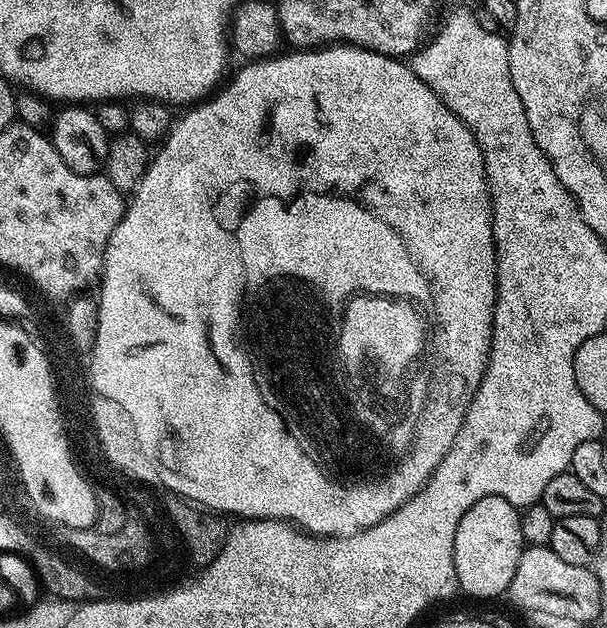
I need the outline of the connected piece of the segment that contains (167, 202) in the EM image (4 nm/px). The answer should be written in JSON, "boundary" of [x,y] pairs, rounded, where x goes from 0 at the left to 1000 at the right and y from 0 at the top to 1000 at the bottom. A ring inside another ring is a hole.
{"boundary":[[[557,68],[557,70],[554,70],[554,72],[550,72],[550,73],[547,73],[547,75],[522,75],[522,76],[517,76],[517,78],[516,78],[516,80],[514,80],[514,81],[474,81],[474,83],[476,83],[476,84],[470,84],[470,83],[465,83],[465,84],[463,84],[463,86],[461,86],[461,88],[451,88],[451,89],[448,89],[448,91],[438,91],[438,92],[435,92],[435,94],[423,94],[423,96],[418,96],[418,97],[417,97],[417,99],[415,99],[415,100],[410,100],[410,102],[405,102],[405,104],[410,104],[410,105],[407,105],[407,107],[405,107],[405,110],[397,110],[397,111],[394,111],[394,113],[392,113],[392,116],[390,116],[390,118],[387,118],[387,119],[386,119],[386,123],[384,123],[384,131],[381,131],[381,132],[379,132],[379,135],[377,135],[377,137],[374,137],[374,135],[376,135],[376,134],[372,134],[372,135],[371,135],[371,137],[369,137],[369,139],[364,139],[364,140],[359,140],[359,142],[357,142],[357,143],[356,143],[356,146],[353,146],[353,148],[351,148],[351,150],[349,150],[349,153],[346,153],[346,154],[344,154],[344,156],[343,156],[343,158],[339,158],[339,159],[336,159],[336,161],[333,161],[333,162],[329,162],[329,164],[325,164],[325,166],[320,166],[320,167],[318,167],[318,169],[316,169],[316,172],[313,172],[313,174],[311,174],[311,175],[310,175],[310,177],[305,177],[305,178],[311,178],[311,177],[313,177],[313,180],[305,180],[305,182],[301,182],[301,183],[300,183],[300,186],[298,186],[298,182],[297,182],[297,185],[293,185],[293,186],[292,186],[292,188],[290,188],[290,191],[287,191],[287,194],[285,194],[285,207],[283,207],[283,209],[282,209],[282,210],[280,210],[280,212],[278,212],[278,215],[277,215],[277,218],[273,218],[273,220],[272,220],[272,223],[270,223],[270,225],[267,225],[267,226],[264,226],[264,231],[262,231],[262,236],[260,236],[260,237],[259,237],[259,239],[257,239],[257,242],[254,242],[254,244],[252,244],[252,245],[250,245],[250,250],[249,250],[249,255],[247,255],[247,260],[245,260],[245,264],[244,264],[244,266],[242,266],[242,272],[241,272],[241,274],[239,274],[239,277],[237,277],[237,279],[236,279],[236,285],[234,285],[234,287],[232,287],[232,290],[231,290],[231,291],[227,291],[227,293],[226,293],[226,299],[224,299],[224,301],[221,301],[221,303],[219,303],[219,306],[217,306],[217,309],[216,309],[216,312],[214,312],[214,314],[213,314],[213,315],[211,315],[211,320],[209,320],[209,325],[208,325],[208,330],[206,330],[206,341],[204,341],[204,342],[203,342],[203,349],[201,349],[201,350],[199,350],[199,354],[198,354],[198,355],[196,355],[196,361],[189,361],[189,368],[183,368],[183,381],[181,381],[181,382],[180,382],[180,385],[178,385],[178,387],[176,387],[176,400],[175,400],[175,401],[173,401],[173,408],[175,408],[175,409],[176,409],[176,411],[178,411],[178,412],[180,412],[180,417],[178,417],[178,427],[176,427],[176,430],[175,430],[175,433],[176,433],[176,436],[178,436],[178,441],[175,441],[175,451],[173,451],[173,471],[171,471],[171,484],[170,484],[170,487],[168,487],[168,503],[166,503],[166,511],[168,511],[168,519],[166,519],[166,537],[161,537],[161,557],[160,557],[160,576],[158,576],[158,578],[157,578],[157,589],[155,589],[155,600],[160,600],[160,618],[158,618],[158,619],[166,619],[166,626],[180,626],[180,632],[193,632],[193,639],[199,639],[199,645],[206,645],[206,651],[213,651],[213,658],[219,658],[219,670],[226,670],[226,689],[232,689],[232,702],[239,702],[239,715],[245,715],[245,721],[252,721],[252,728],[259,728],[259,734],[265,734],[265,760],[272,760],[272,766],[278,766],[278,780],[277,780],[277,783],[278,783],[278,785],[280,785],[280,787],[285,787],[285,788],[290,788],[290,790],[293,790],[293,791],[301,791],[301,793],[305,793],[305,796],[306,796],[306,798],[316,798],[316,799],[323,799],[323,803],[326,803],[326,804],[329,804],[329,806],[333,806],[333,807],[336,807],[336,809],[339,809],[339,811],[343,811],[343,812],[346,812],[346,814],[349,814],[349,815],[353,815],[353,817],[356,817],[356,818],[359,818],[359,820],[372,820],[372,818],[371,818],[371,817],[386,817],[386,820],[387,820],[387,822],[386,822],[386,825],[390,825],[390,826],[461,826],[461,828],[465,828],[465,830],[473,830],[473,831],[478,831],[478,833],[484,833],[484,834],[486,834],[486,836],[489,836],[489,838],[493,838],[493,839],[498,839],[498,841],[499,841],[499,842],[501,842],[501,844],[502,844],[502,846],[504,846],[504,847],[509,847],[509,849],[512,849],[512,850],[517,850],[517,852],[524,852],[524,854],[530,854],[530,855],[570,855],[570,854],[572,854],[572,852],[575,852],[575,850],[578,850],[578,849],[590,849],[590,847],[591,847],[591,846],[595,846],[595,844],[598,844],[598,842],[603,842],[603,841],[605,841],[605,839],[608,839],[608,838],[611,838],[611,836],[616,836],[616,834],[618,834],[618,833],[624,833],[624,831],[626,831],[626,830],[629,830],[629,828],[631,828],[631,826],[638,826],[638,820],[644,820],[644,818],[646,818],[646,817],[649,817],[649,814],[651,814],[651,812],[652,812],[652,811],[656,811],[656,809],[657,809],[657,807],[659,807],[659,806],[661,806],[661,804],[662,804],[662,803],[664,803],[664,801],[671,801],[671,799],[672,799],[672,798],[674,798],[674,796],[675,796],[675,795],[677,795],[677,793],[679,793],[679,791],[680,791],[680,790],[684,790],[684,788],[685,788],[685,787],[687,787],[687,783],[689,783],[689,782],[690,782],[690,780],[694,780],[694,777],[697,777],[697,774],[699,774],[699,772],[700,772],[700,771],[702,771],[702,768],[705,768],[705,766],[707,766],[707,758],[708,758],[708,755],[712,755],[712,753],[713,753],[713,750],[715,750],[715,747],[717,747],[717,744],[718,744],[718,742],[720,742],[720,740],[722,740],[722,739],[723,739],[723,737],[725,737],[725,734],[727,734],[727,731],[728,731],[728,728],[730,728],[730,725],[731,725],[731,723],[733,723],[733,721],[735,721],[735,718],[736,718],[736,717],[738,717],[738,715],[740,715],[740,712],[741,712],[741,709],[743,709],[743,705],[745,705],[745,704],[746,704],[746,701],[748,701],[748,699],[750,699],[750,693],[751,693],[751,691],[753,691],[753,688],[755,688],[755,686],[756,686],[756,680],[758,680],[758,678],[759,678],[759,675],[761,675],[761,674],[763,674],[763,667],[764,667],[764,666],[766,666],[766,658],[768,658],[768,656],[769,656],[769,653],[771,653],[771,651],[773,651],[773,640],[774,640],[774,639],[778,639],[778,637],[779,637],[779,631],[783,631],[783,627],[784,627],[784,626],[786,626],[786,618],[787,618],[787,616],[789,616],[789,610],[791,610],[791,608],[792,608],[792,605],[794,605],[794,604],[796,604],[796,597],[797,597],[797,596],[799,596],[799,586],[801,586],[801,584],[802,584],[802,578],[804,578],[804,576],[806,576],[806,548],[807,548],[807,546],[809,546],[809,533],[811,533],[811,532],[812,532],[812,484],[814,484],[814,482],[815,482],[815,476],[817,476],[817,475],[819,475],[819,395],[817,395],[817,393],[815,393],[815,387],[814,387],[814,385],[812,385],[812,320],[811,320],[811,318],[809,318],[809,315],[807,315],[807,314],[806,314],[806,293],[804,293],[804,291],[802,291],[802,285],[801,285],[801,283],[799,283],[799,261],[797,261],[797,260],[796,260],[796,247],[794,247],[794,245],[792,245],[792,231],[791,231],[791,228],[789,228],[789,226],[786,226],[786,223],[784,223],[784,221],[783,221],[783,215],[781,215],[781,213],[779,213],[779,210],[776,210],[776,209],[774,209],[774,205],[771,205],[771,204],[769,204],[769,201],[768,201],[768,199],[766,199],[766,197],[764,197],[764,196],[763,196],[763,194],[761,194],[761,193],[758,193],[758,191],[756,191],[756,188],[755,188],[755,186],[753,186],[753,185],[750,185],[750,183],[748,183],[748,182],[746,182],[746,178],[745,178],[745,177],[743,177],[743,175],[740,175],[740,174],[738,174],[738,172],[736,172],[736,169],[735,169],[735,167],[733,167],[733,166],[731,166],[731,164],[728,164],[728,162],[727,162],[727,159],[725,159],[725,158],[723,158],[723,151],[717,151],[717,145],[710,145],[710,139],[703,139],[703,132],[697,132],[697,131],[695,131],[695,129],[694,129],[694,127],[692,127],[692,126],[689,126],[689,123],[685,123],[685,121],[684,121],[684,119],[682,119],[682,116],[680,116],[680,111],[679,111],[679,108],[675,108],[675,105],[674,105],[674,104],[672,104],[672,102],[669,102],[669,99],[667,99],[667,97],[666,97],[666,96],[661,96],[661,94],[656,94],[656,92],[652,92],[652,91],[639,91],[639,89],[638,89],[638,88],[631,88],[631,86],[629,86],[629,84],[614,84],[614,83],[611,83],[611,80],[610,80],[610,78],[591,78],[591,76],[586,76],[586,75],[583,75],[583,73],[578,73],[578,72],[572,72],[572,70],[567,70],[567,68]],[[712,645],[713,645],[713,648],[715,648],[715,651],[717,651],[717,653],[720,653],[720,661],[718,661],[718,664],[717,664],[717,667],[718,667],[718,670],[720,670],[720,674],[718,674],[718,675],[717,675],[717,677],[715,677],[715,680],[700,680],[700,669],[703,669],[703,667],[705,667],[705,664],[707,664],[707,650],[710,650],[710,648],[712,648]]]}

